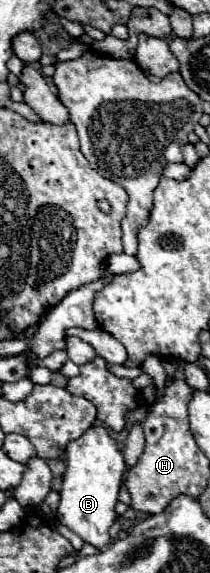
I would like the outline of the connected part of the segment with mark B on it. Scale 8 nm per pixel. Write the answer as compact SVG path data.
M89 428L81 438L67 444L67 470L63 474L57 520L75 532L85 544L105 548L111 540L109 528L115 520L115 502L125 472L125 460L105 428Z

